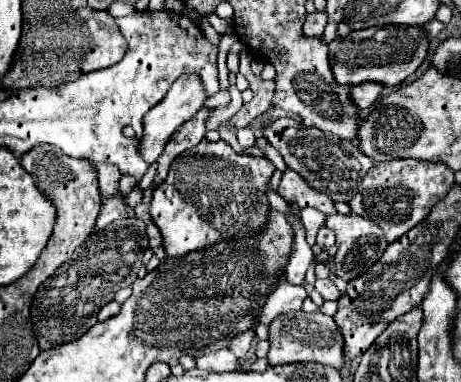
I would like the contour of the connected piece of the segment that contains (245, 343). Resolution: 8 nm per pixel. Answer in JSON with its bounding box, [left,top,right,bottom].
[229,330,255,360]

